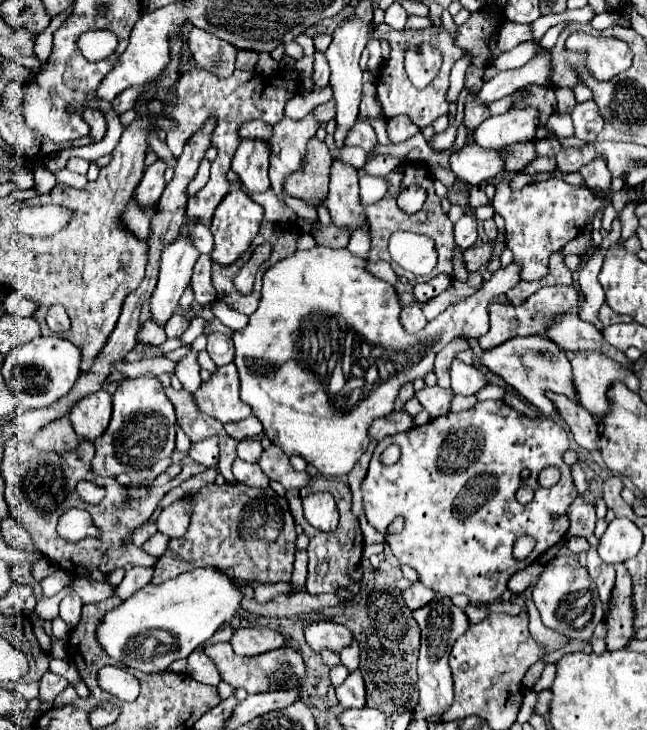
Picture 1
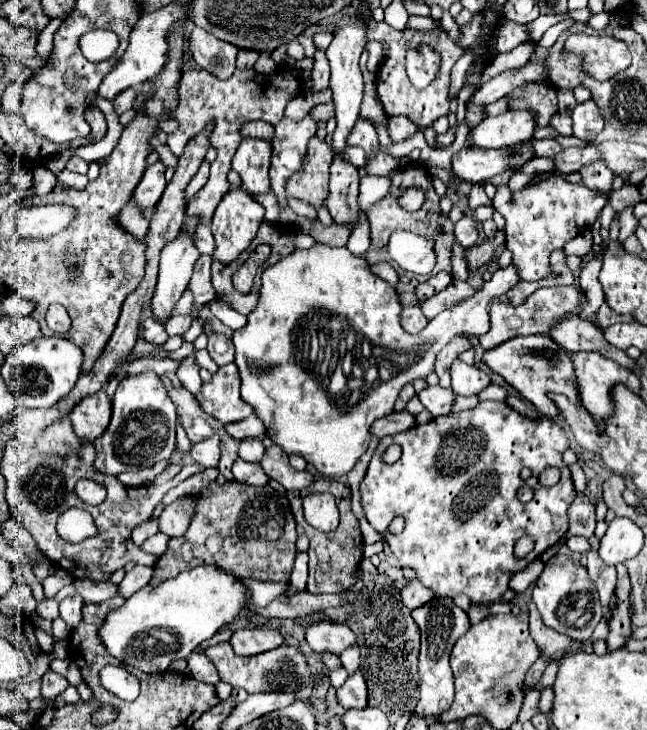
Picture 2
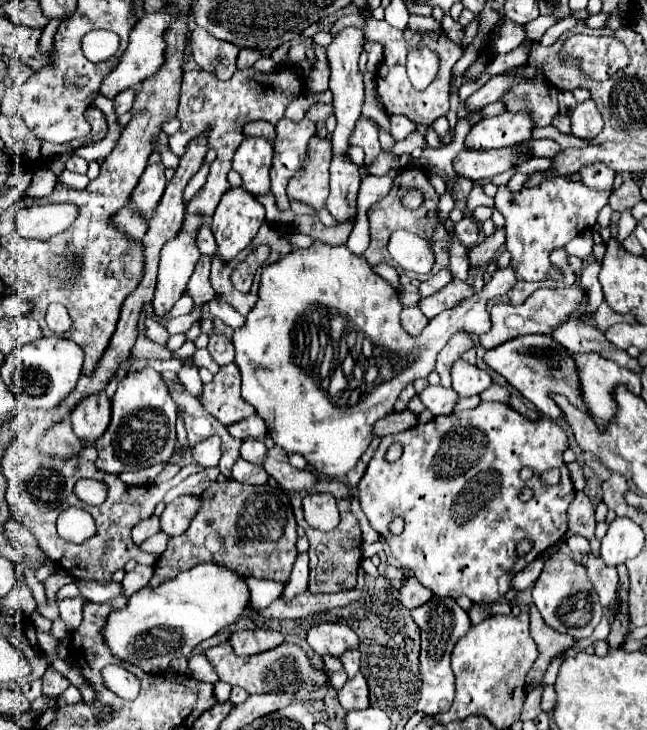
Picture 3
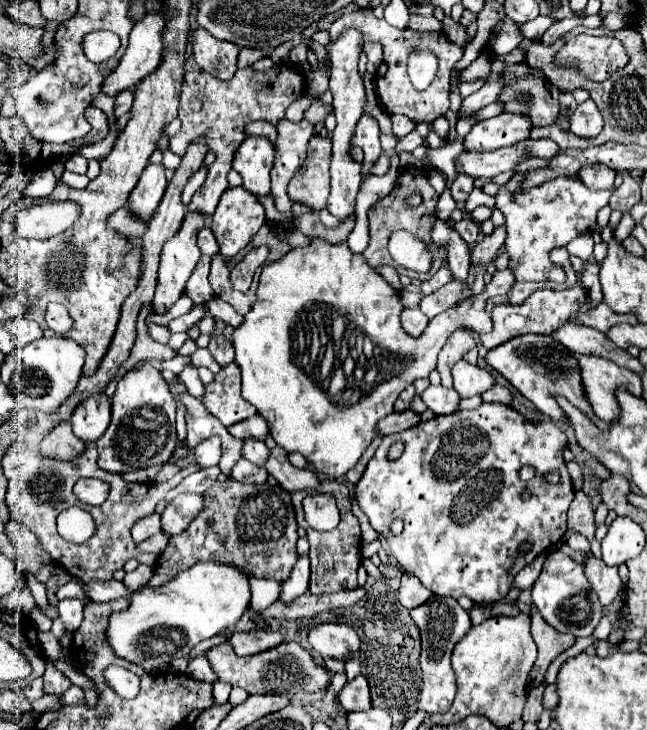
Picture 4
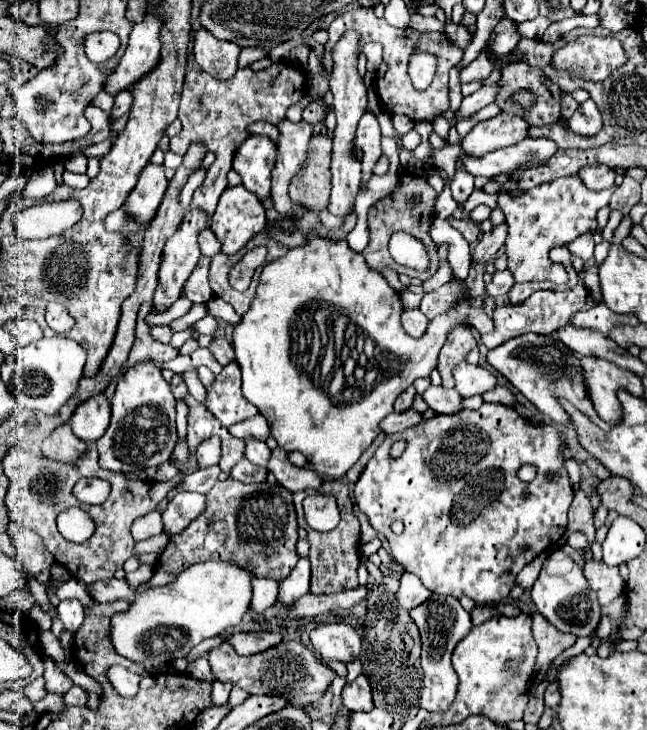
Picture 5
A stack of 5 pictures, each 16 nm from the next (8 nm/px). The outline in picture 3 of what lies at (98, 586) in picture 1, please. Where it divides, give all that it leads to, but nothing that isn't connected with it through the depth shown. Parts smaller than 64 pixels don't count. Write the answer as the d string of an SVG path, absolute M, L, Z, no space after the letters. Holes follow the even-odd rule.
M108 580L108 582L78 582L82 596L88 602L108 602L112 598L124 596L124 588L120 582Z

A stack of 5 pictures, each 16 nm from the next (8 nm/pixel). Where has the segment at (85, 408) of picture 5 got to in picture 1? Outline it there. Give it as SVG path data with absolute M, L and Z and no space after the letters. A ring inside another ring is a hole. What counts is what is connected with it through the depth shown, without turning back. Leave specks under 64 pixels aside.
M100 390L74 404L68 418L80 440L94 442L100 436L100 432L108 428L110 414L112 414L112 398L104 390Z

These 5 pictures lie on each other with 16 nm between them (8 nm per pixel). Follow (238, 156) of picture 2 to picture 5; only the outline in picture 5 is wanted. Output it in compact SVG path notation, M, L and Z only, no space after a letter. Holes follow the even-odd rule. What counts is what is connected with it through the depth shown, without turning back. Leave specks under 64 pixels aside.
M250 136L234 156L232 168L242 176L244 188L254 192L260 200L270 198L272 170L276 164L276 144L268 136Z

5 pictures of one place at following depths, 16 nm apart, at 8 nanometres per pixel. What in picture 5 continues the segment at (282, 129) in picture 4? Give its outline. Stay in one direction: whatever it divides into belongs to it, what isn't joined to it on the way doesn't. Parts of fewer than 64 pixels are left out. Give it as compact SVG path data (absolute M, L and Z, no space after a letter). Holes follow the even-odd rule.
M282 120L278 124L280 142L278 142L278 162L272 172L272 202L276 212L288 216L292 212L292 202L288 196L290 180L302 170L306 162L306 150L312 136L312 124L308 122L290 122Z

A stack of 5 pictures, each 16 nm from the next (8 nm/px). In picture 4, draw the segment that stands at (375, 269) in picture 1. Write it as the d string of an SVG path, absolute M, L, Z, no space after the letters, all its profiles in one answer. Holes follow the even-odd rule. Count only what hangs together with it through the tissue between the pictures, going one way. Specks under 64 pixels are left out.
M378 268L378 272L386 278L386 282L394 288L394 290L404 290L404 286L400 284L400 280L398 280L398 274L396 274L396 270L394 268Z

